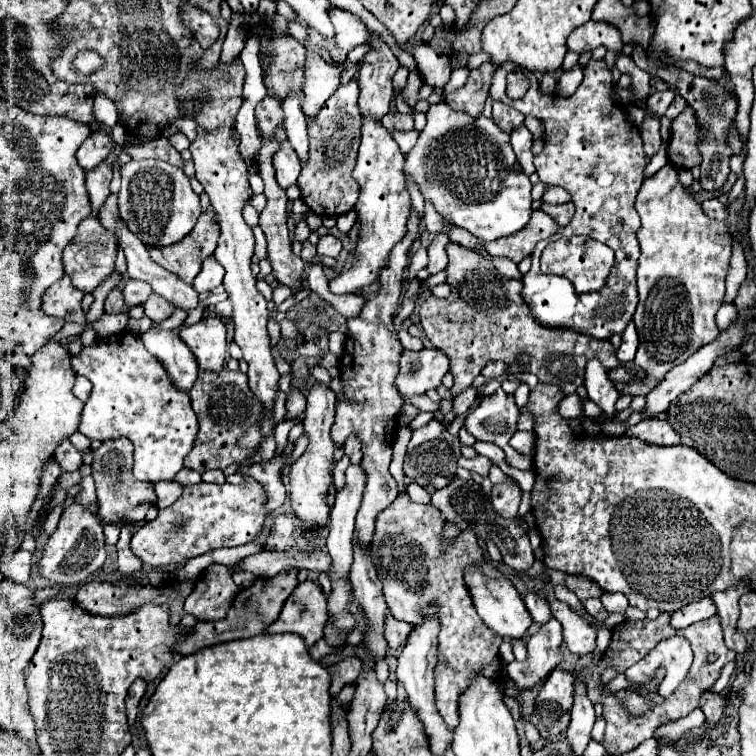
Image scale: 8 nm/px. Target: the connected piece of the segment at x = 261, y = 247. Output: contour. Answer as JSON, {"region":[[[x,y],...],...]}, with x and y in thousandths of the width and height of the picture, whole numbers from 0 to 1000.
{"region":[[[343,298],[335,300],[335,308],[337,308],[337,335],[343,343],[351,343],[353,340],[353,316],[348,313],[348,303]]]}

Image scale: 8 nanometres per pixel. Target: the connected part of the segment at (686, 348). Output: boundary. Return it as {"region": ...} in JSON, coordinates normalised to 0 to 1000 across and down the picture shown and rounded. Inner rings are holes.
{"region":[[[880,218],[851,239],[840,276],[848,287],[848,303],[843,308],[848,324],[843,356],[845,403],[837,417],[845,440],[840,483],[848,485],[856,499],[824,509],[821,520],[856,522],[856,515],[869,509],[882,488],[901,483],[951,443],[946,414],[959,393],[970,313],[959,292],[940,290],[927,279],[927,271],[919,269],[914,255],[898,242],[890,218]]]}

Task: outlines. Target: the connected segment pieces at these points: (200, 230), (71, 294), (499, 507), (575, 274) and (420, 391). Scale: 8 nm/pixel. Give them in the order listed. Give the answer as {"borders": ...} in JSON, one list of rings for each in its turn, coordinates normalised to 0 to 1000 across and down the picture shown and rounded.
{"borders":[[[[276,271],[276,279],[266,282],[261,298],[237,321],[221,327],[197,327],[200,343],[231,361],[247,377],[255,374],[258,364],[266,358],[269,345],[279,340],[287,329],[292,303],[287,295],[287,282]]],[[[83,366],[78,374],[67,377],[57,390],[57,411],[62,417],[78,419],[83,425],[104,427],[107,433],[115,427],[112,411],[107,409],[110,388],[94,377],[91,366]]],[[[671,636],[665,642],[652,642],[649,657],[652,657],[652,671],[657,679],[663,679],[665,684],[681,684],[684,671],[689,665],[689,642],[684,636]]],[[[766,311],[753,313],[753,316],[745,313],[734,321],[726,321],[716,337],[716,358],[724,364],[742,364],[753,369],[763,388],[798,382],[811,351],[813,351],[813,335],[803,324],[779,313],[766,313]]],[[[533,462],[522,509],[533,528],[562,522],[567,515],[581,515],[586,496],[594,491],[594,472],[581,462],[541,464]]]]}

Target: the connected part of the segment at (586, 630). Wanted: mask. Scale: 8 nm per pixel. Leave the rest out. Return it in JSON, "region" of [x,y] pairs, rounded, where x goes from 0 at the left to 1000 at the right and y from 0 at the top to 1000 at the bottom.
{"region":[[[731,795],[729,798],[729,811],[745,827],[745,845],[747,845],[755,864],[776,866],[776,864],[787,861],[787,856],[790,856],[790,848],[787,848],[790,835],[776,824],[776,819],[763,813],[745,795]]]}

